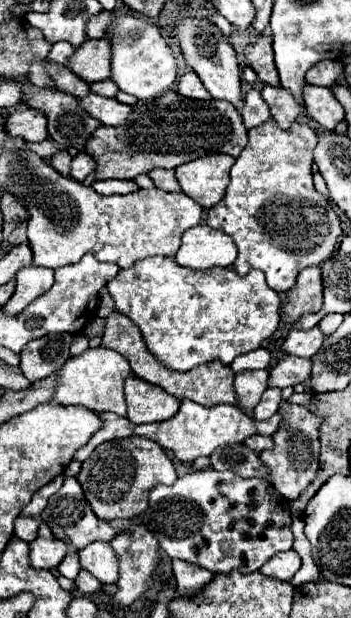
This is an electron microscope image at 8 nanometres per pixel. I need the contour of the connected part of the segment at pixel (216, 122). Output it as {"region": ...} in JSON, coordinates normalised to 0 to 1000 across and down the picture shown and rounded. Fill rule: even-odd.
{"region":[[[476,149],[442,165],[390,168],[368,201],[345,207],[282,204],[254,223],[242,246],[276,259],[276,278],[236,291],[259,301],[271,291],[345,288],[379,291],[436,272],[504,272],[590,249],[652,249],[675,256],[704,236],[704,207],[687,184],[641,162],[544,162],[504,149]]]}

